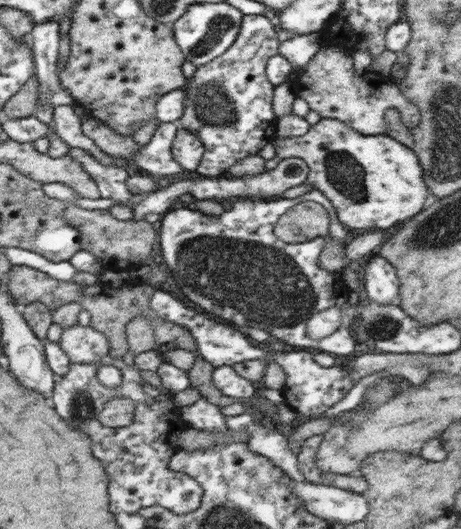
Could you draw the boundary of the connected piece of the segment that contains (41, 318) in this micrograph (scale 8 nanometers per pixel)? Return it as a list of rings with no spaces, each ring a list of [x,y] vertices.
[[[38,301],[21,308],[21,312],[30,326],[32,335],[43,341],[46,337],[54,342],[59,341],[63,329],[62,326],[52,323],[52,313],[48,306]]]

